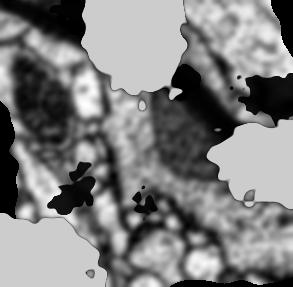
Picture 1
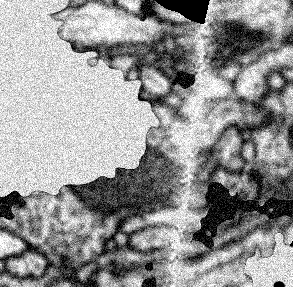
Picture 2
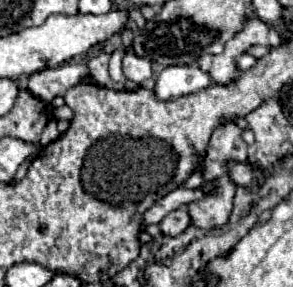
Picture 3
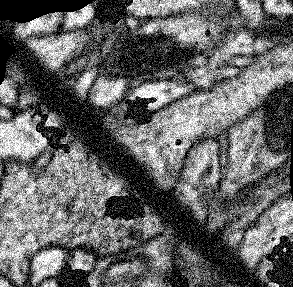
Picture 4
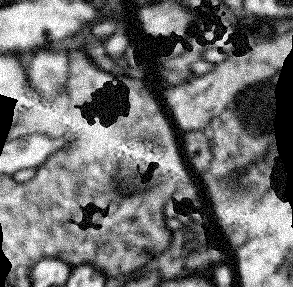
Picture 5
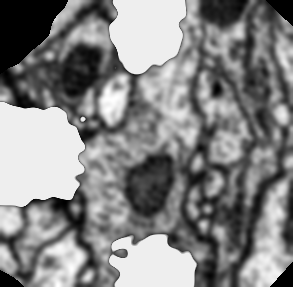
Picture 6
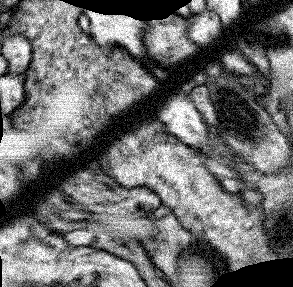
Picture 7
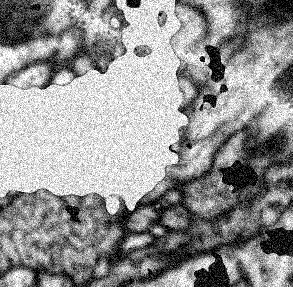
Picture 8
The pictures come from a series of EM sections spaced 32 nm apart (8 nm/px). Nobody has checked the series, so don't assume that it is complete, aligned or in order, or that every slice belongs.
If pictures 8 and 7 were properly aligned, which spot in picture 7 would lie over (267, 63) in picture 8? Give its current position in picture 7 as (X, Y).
(225, 228)

